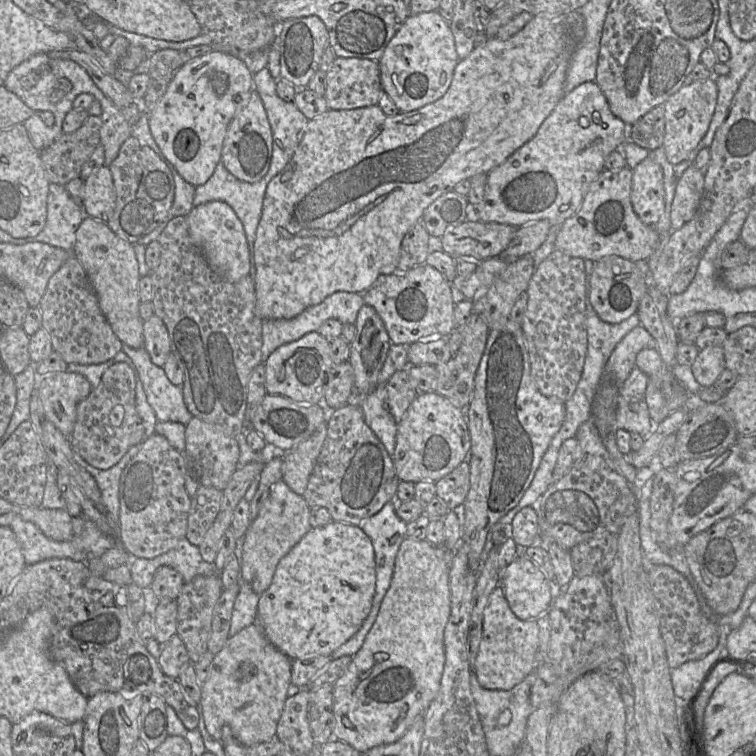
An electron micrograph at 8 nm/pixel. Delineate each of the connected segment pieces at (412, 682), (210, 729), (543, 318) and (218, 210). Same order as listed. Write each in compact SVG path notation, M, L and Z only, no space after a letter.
M406 537L402 541L396 555L391 583L376 620L362 647L352 656L345 673L333 685L333 738L349 744L358 753L400 739L413 722L423 716L439 691L445 663L444 629L451 613L451 551L433 545L426 539Z
M258 623L251 624L230 636L215 655L209 675L201 684L199 702L207 732L225 744L254 746L276 737L278 721L288 698L291 682L291 659L276 648L263 634Z
M555 250L535 267L526 295L528 302L520 326L528 350L531 376L543 395L566 402L577 387L587 353L585 260Z
M214 200L194 206L187 216L187 225L193 244L203 254L213 272L230 282L237 282L249 274L250 250L244 226L235 211L226 202Z

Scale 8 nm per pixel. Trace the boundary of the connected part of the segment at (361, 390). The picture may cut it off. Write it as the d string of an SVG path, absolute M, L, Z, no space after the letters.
M367 304L360 308L355 326L356 336L350 344L348 359L354 370L354 394L369 394L377 386L392 343L382 319Z

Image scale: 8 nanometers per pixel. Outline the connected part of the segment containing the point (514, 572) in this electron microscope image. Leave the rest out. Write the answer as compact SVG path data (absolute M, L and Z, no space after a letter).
M522 555L501 572L500 584L510 609L520 620L536 620L547 613L554 601L543 571Z

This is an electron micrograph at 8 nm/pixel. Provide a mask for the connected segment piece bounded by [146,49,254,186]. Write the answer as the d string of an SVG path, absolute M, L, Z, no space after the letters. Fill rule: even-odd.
M213 49L182 65L164 95L146 111L156 143L187 182L199 186L212 176L221 161L229 125L253 89L253 74L245 63L232 54Z

